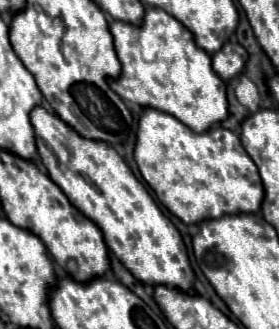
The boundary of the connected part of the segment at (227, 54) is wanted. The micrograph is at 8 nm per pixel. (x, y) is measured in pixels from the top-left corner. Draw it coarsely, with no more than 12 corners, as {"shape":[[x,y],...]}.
{"shape":[[225,42],[211,56],[213,70],[223,80],[241,74],[247,50]]}

